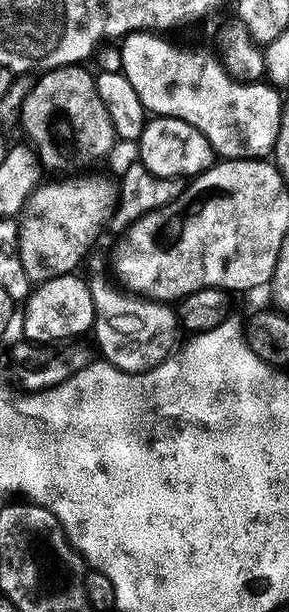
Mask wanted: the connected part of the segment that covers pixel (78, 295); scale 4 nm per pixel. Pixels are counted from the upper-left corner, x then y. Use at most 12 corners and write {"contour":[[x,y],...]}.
{"contour":[[78,274],[42,280],[21,307],[24,340],[71,341],[95,325]]}

